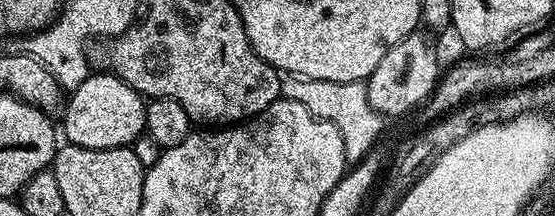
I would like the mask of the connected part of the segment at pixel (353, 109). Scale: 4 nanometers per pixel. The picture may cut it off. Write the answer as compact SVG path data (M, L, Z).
M287 75L282 78L284 98L301 103L301 107L309 107L313 115L333 123L337 131L341 131L345 143L345 159L348 163L360 161L370 149L376 148L379 132L385 124L384 118L369 103L367 86L361 81L349 83L329 83L325 79L309 79Z

